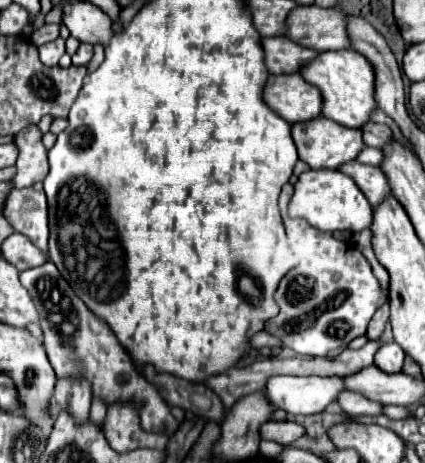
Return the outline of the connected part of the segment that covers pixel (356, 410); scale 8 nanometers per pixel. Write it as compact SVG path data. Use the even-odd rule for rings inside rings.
M342 392L342 396L338 398L338 404L342 406L344 414L350 416L350 418L356 418L356 416L380 416L384 414L382 412L382 404L378 402L372 402L356 392Z

